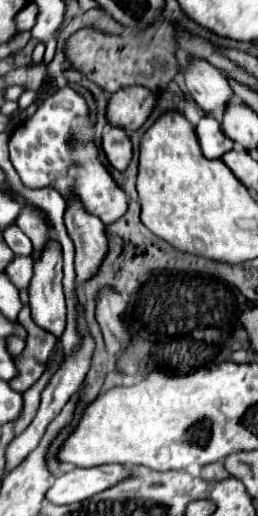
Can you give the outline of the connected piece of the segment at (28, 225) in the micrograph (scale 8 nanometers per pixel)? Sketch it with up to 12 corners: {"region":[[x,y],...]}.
{"region":[[24,206],[16,218],[16,226],[32,240],[38,256],[50,238],[48,224]]}

